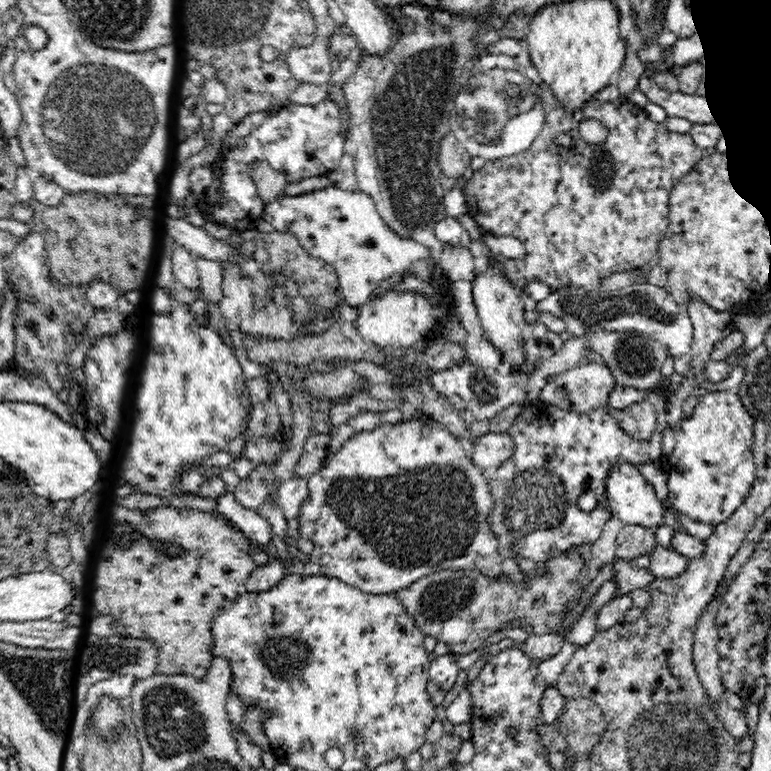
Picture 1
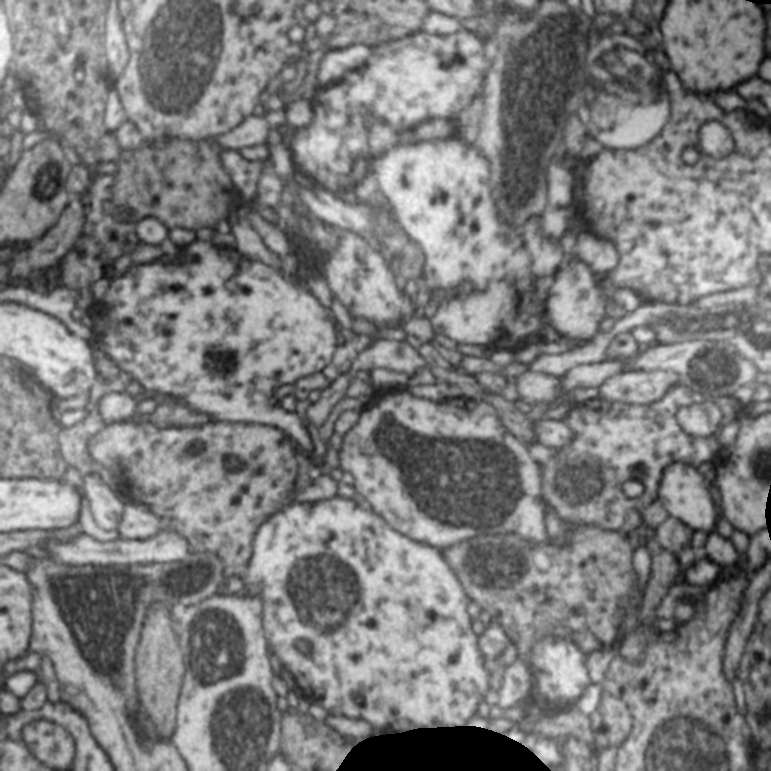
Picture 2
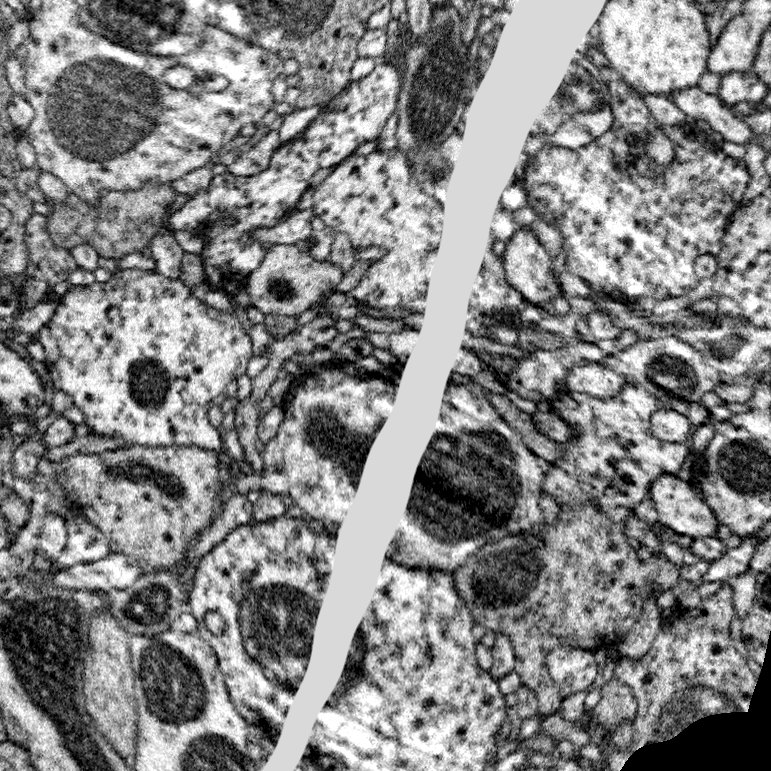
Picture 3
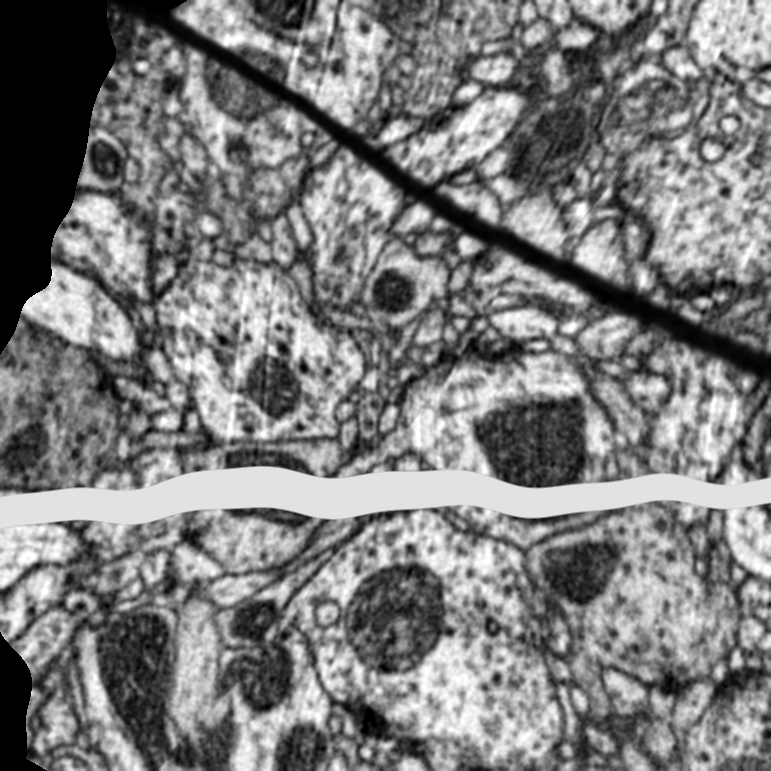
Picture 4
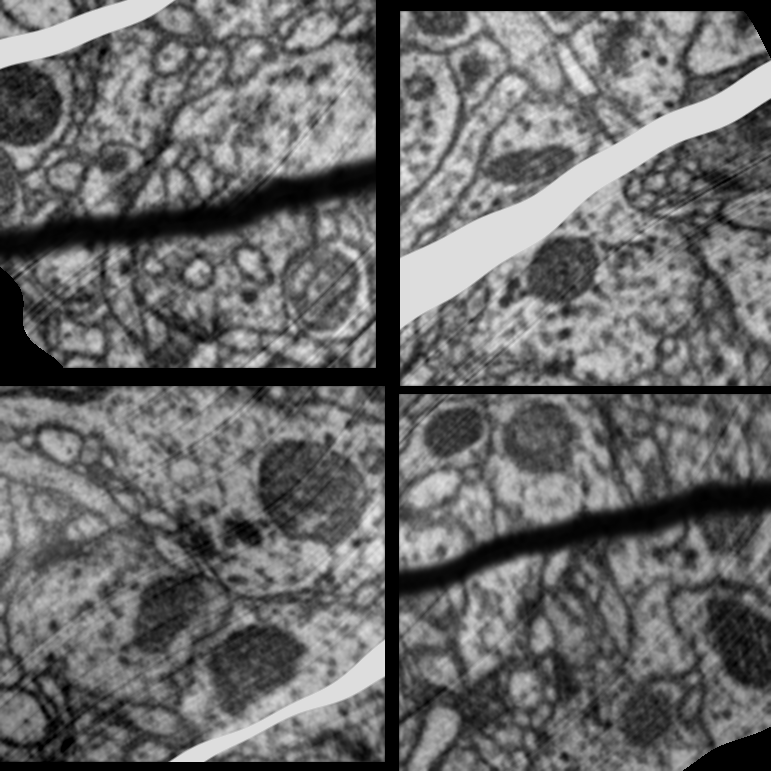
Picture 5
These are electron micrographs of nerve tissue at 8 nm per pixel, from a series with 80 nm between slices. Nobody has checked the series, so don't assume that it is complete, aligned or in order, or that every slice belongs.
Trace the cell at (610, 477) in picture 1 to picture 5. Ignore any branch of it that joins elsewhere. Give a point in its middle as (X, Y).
(8, 714)

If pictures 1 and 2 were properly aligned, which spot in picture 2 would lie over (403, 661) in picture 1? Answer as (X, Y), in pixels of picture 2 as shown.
(446, 624)

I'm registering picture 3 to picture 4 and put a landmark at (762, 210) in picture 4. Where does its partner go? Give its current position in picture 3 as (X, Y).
(669, 232)

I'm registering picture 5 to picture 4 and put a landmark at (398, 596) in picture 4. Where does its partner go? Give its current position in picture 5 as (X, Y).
(325, 513)

